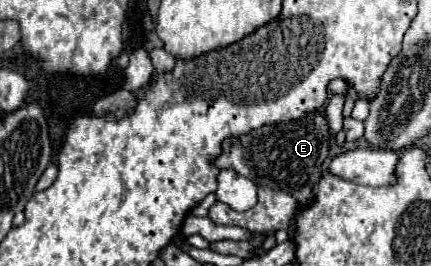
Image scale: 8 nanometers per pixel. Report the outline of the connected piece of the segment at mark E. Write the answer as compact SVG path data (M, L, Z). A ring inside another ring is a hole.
M320 112L308 114L298 122L262 126L262 130L254 130L242 138L230 138L230 142L226 142L226 154L222 154L214 164L218 168L234 168L258 186L288 192L298 200L298 204L310 204L314 200L314 186L322 176L322 162L328 156L330 134L332 132Z

